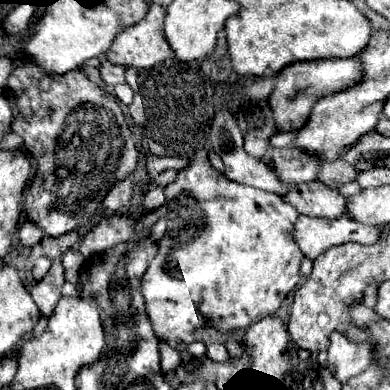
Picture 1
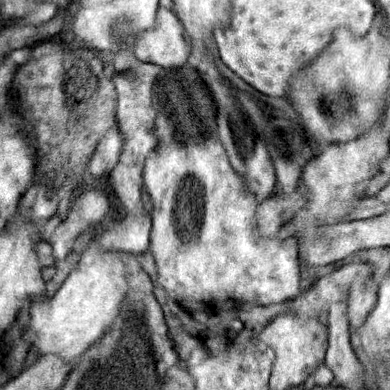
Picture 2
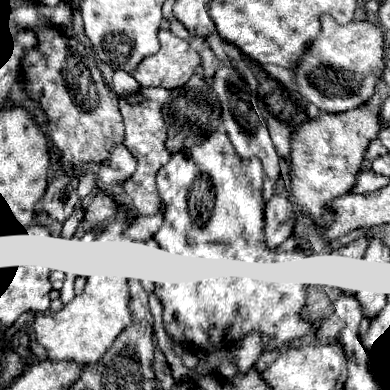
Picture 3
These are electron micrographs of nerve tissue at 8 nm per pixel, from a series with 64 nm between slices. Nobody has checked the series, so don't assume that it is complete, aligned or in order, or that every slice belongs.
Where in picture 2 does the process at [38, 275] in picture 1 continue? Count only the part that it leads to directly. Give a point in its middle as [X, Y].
[45, 252]

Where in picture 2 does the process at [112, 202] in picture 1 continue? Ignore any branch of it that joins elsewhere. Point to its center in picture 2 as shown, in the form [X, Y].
[106, 157]

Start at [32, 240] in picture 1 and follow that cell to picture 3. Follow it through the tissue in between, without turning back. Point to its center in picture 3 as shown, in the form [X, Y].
[63, 197]

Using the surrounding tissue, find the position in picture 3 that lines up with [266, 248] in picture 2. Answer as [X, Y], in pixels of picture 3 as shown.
[278, 254]

